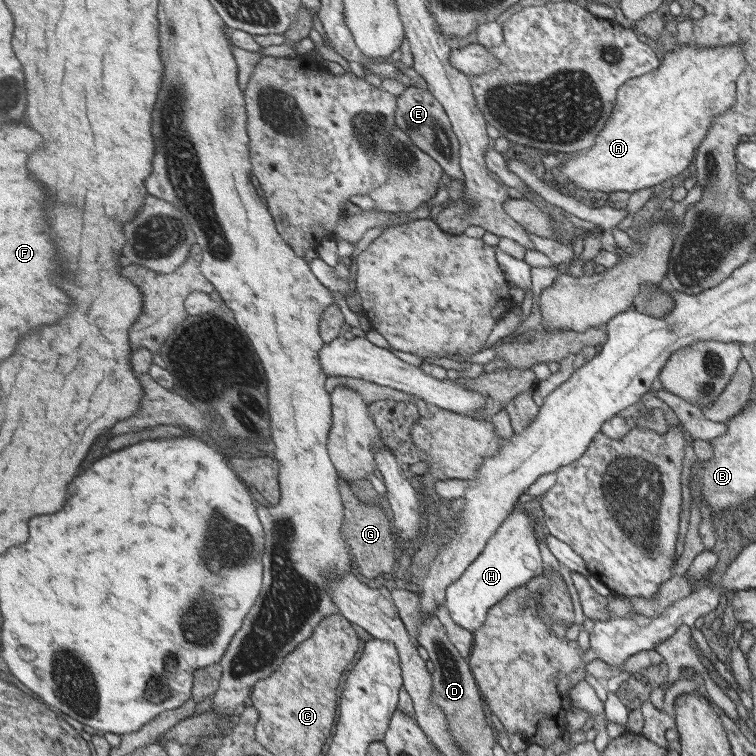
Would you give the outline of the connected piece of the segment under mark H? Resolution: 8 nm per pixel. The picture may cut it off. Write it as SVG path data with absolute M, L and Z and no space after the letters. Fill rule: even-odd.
M517 503L509 513L507 519L501 522L500 526L495 528L491 537L486 540L483 549L477 554L477 557L465 567L464 574L459 575L444 593L444 606L447 608L450 619L454 625L461 626L465 630L473 632L480 630L484 626L490 608L499 603L501 599L513 591L523 587L525 583L535 576L542 574L543 564L538 552L538 529L535 518L531 516L527 505Z

